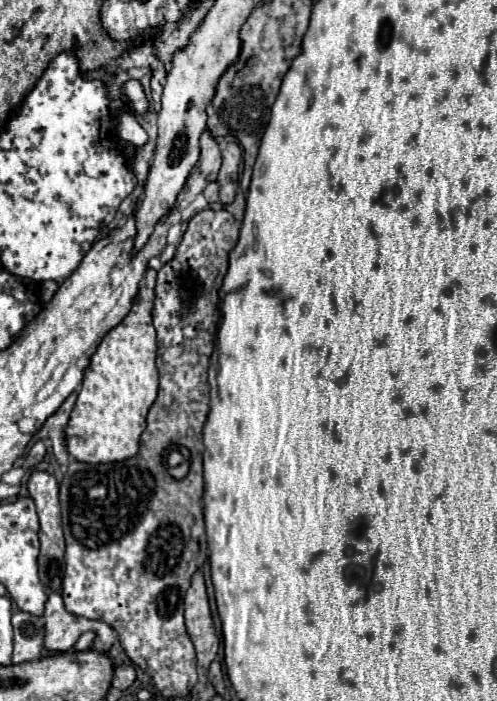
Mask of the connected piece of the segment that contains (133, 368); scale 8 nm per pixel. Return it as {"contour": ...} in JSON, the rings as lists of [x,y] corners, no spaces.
{"contour":[[[147,269],[127,317],[113,327],[97,347],[83,377],[75,409],[69,419],[67,447],[83,463],[115,463],[137,455],[139,437],[147,427],[147,413],[157,397],[157,337],[151,323],[155,271]]]}

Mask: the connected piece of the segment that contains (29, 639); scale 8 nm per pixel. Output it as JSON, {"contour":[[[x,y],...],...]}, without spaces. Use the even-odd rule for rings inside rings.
{"contour":[[[17,611],[11,619],[15,629],[15,649],[13,663],[25,663],[41,657],[43,649],[43,619],[29,615],[25,611]]]}

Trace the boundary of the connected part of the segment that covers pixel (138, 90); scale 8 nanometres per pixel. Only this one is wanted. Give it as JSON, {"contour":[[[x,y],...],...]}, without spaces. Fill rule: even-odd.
{"contour":[[[127,81],[123,85],[123,97],[133,111],[143,113],[147,109],[147,99],[145,99],[145,93],[143,93],[143,87],[139,81]]]}

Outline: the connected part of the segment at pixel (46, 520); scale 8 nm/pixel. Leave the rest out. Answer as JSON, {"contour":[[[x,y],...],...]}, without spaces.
{"contour":[[[33,471],[27,489],[31,499],[37,505],[39,513],[39,541],[41,541],[41,555],[39,555],[39,577],[41,583],[45,585],[47,593],[61,593],[61,581],[63,581],[63,571],[65,571],[65,539],[63,539],[63,529],[61,529],[61,507],[59,507],[59,485],[53,475],[43,473],[43,471]]]}

